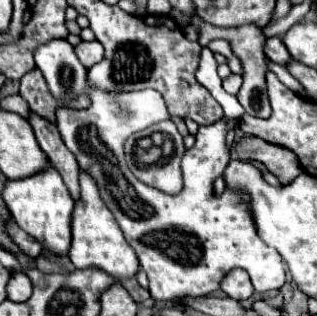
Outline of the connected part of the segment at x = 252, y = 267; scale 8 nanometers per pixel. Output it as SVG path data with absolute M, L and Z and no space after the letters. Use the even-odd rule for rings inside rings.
M51 40L49 44L39 46L35 50L35 64L43 72L55 100L63 102L57 110L57 128L63 144L75 154L81 170L93 176L103 202L113 212L125 240L135 250L141 268L147 272L149 292L155 300L207 296L219 288L225 274L233 268L245 268L255 290L261 294L283 286L283 258L257 236L251 214L241 198L233 190L225 190L225 196L213 194L215 178L223 174L223 168L231 160L225 142L227 132L235 128L239 120L223 116L215 124L200 126L195 144L185 152L181 161L183 190L175 196L163 194L131 174L123 152L123 142L131 134L170 119L163 96L151 88L119 94L97 90L89 84L87 68L79 62L67 40ZM85 90L91 104L77 112L69 102Z

